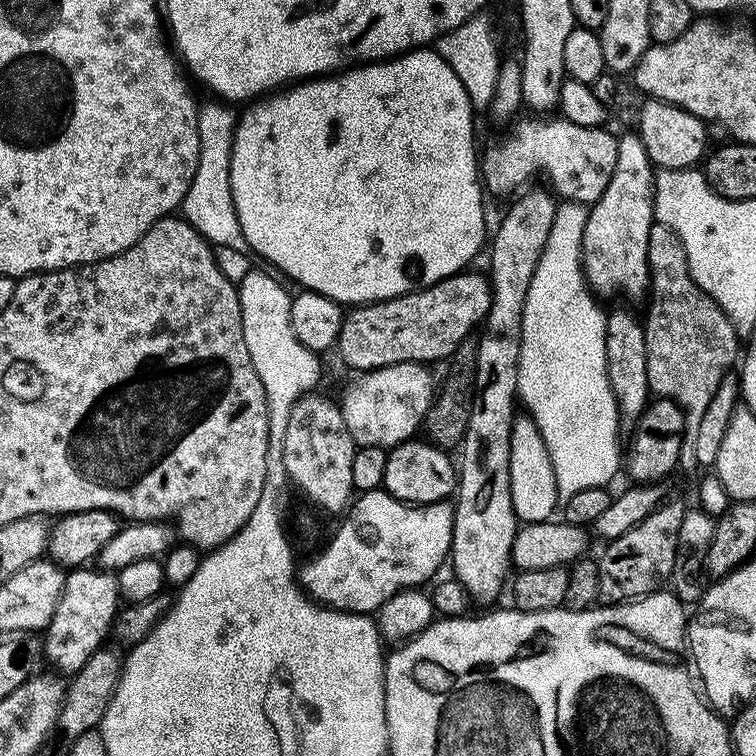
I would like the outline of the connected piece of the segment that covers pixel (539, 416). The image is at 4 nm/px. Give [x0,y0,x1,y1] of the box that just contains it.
[518,201,622,498]

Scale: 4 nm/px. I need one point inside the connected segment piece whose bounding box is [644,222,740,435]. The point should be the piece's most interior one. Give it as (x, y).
(691, 344)

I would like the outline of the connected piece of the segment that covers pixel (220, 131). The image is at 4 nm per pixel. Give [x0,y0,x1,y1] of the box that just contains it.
[180,101,253,256]

